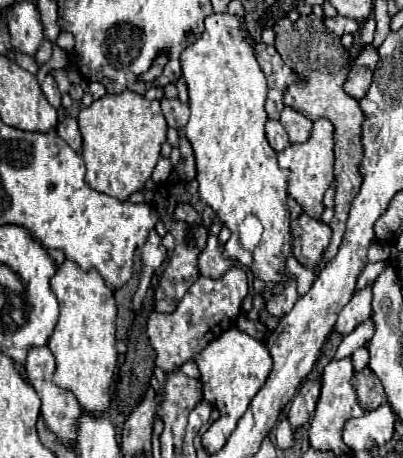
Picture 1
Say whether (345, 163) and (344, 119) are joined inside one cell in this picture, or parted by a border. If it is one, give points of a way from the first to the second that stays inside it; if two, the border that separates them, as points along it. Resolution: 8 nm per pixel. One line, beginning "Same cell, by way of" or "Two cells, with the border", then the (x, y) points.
Same cell, by way of (344, 141)

